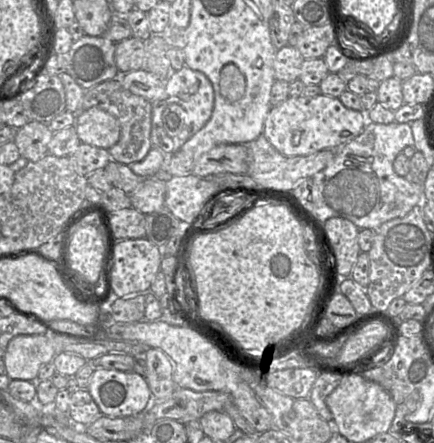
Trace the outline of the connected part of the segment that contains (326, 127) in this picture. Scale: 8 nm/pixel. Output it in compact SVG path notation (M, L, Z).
M323 94L292 96L271 108L262 135L285 156L307 156L325 149L342 148L360 135L367 123L366 112L346 108L339 98Z

